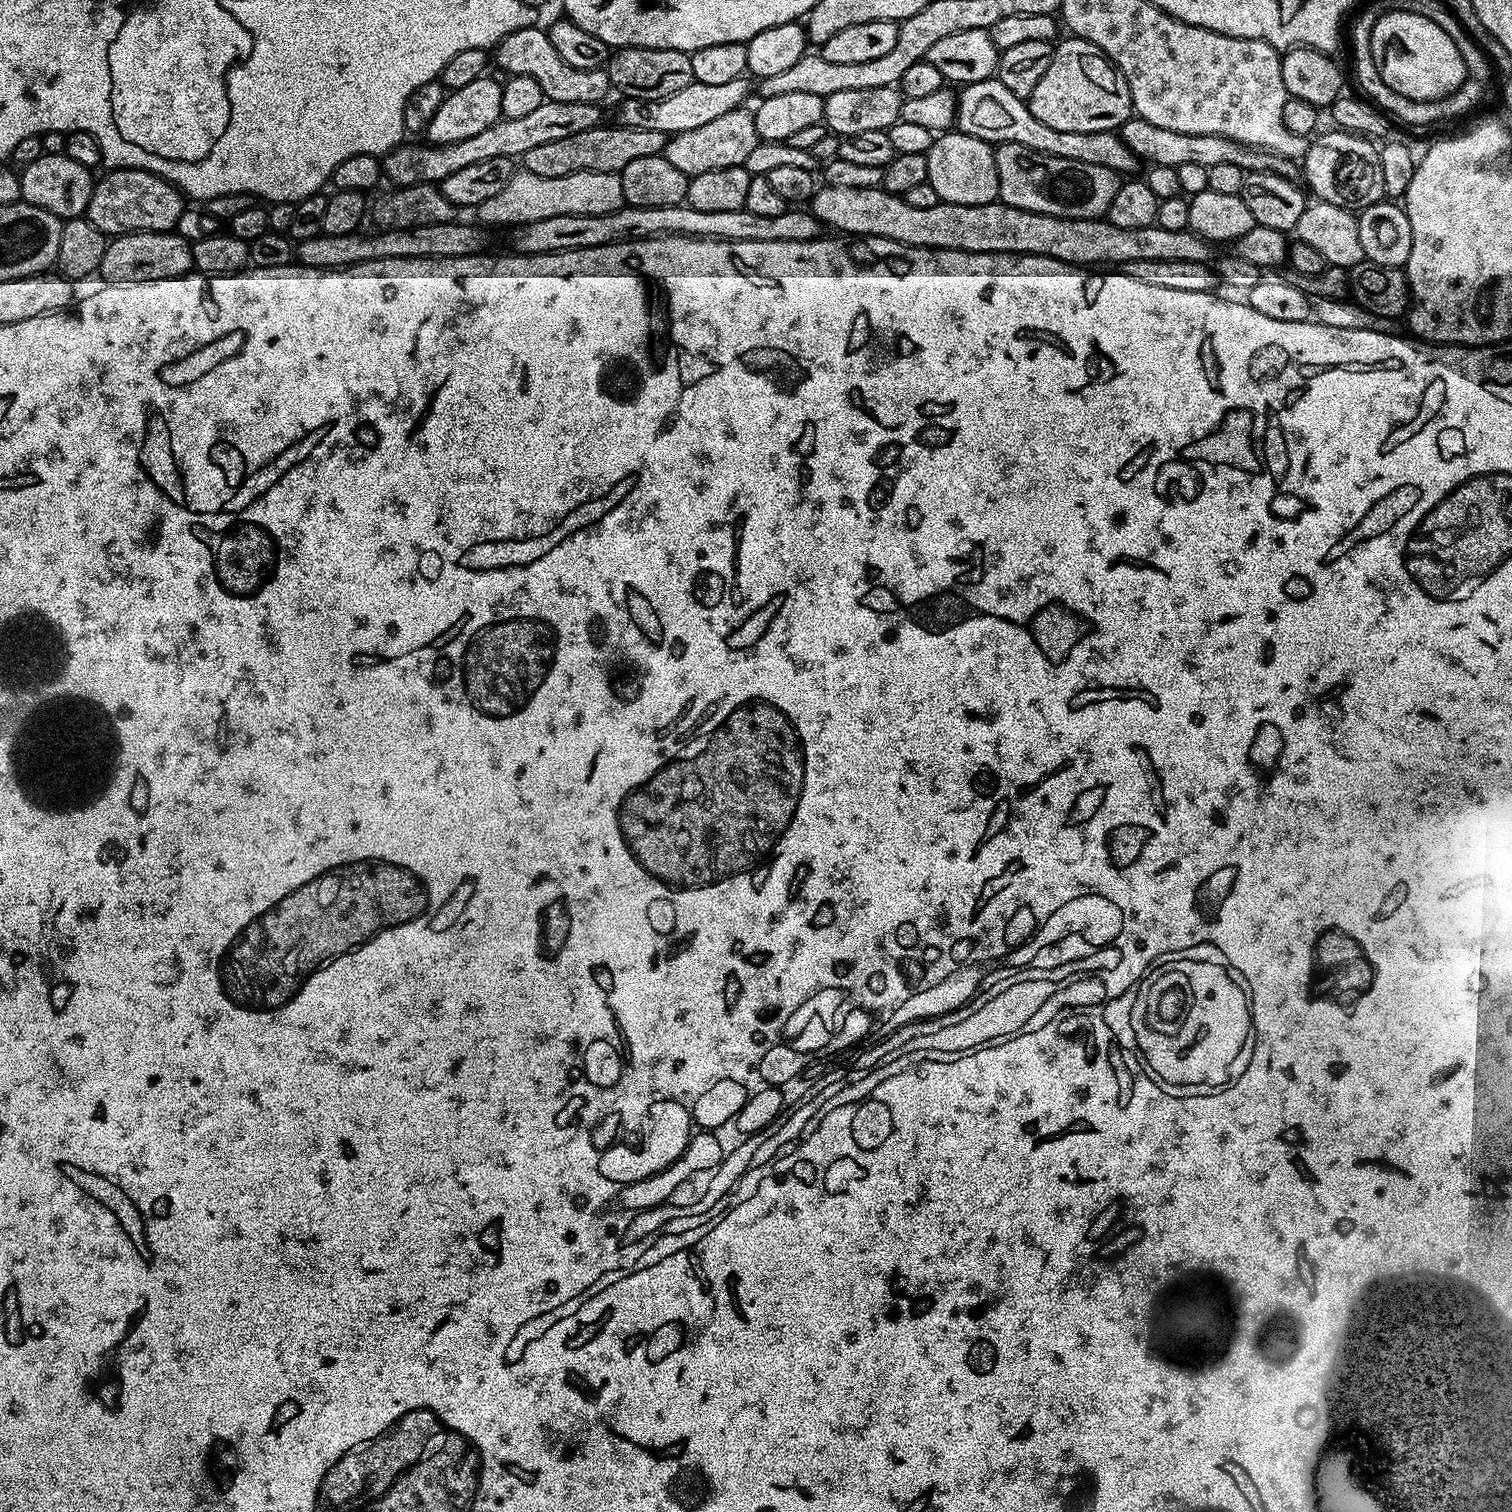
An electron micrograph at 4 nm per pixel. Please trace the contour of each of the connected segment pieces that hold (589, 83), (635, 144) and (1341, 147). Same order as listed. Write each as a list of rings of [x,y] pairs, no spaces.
[[[540,26],[514,30],[514,34],[506,34],[506,38],[502,38],[502,42],[494,49],[494,64],[508,76],[534,78],[534,82],[542,86],[545,97],[554,102],[600,104],[607,98],[608,92],[613,91],[607,67],[578,70],[578,66],[570,66],[570,62],[565,62],[562,54],[554,50],[554,42],[550,42],[547,31]]]
[[[601,126],[582,130],[582,134],[570,134],[570,138],[561,138],[554,142],[545,142],[539,146],[534,146],[531,150],[526,150],[526,154],[522,158],[523,171],[538,174],[541,178],[562,178],[566,174],[574,174],[575,172],[614,172],[619,174],[626,166],[630,166],[630,162],[634,162],[634,158],[650,158],[663,153],[666,138],[658,130],[615,127]]]
[[[1321,131],[1309,143],[1308,152],[1303,156],[1302,180],[1304,176],[1303,183],[1307,191],[1311,195],[1313,192],[1316,200],[1325,200],[1334,206],[1342,206],[1349,210],[1359,210],[1368,208],[1371,204],[1381,203],[1385,194],[1382,162],[1377,145],[1371,139],[1355,136],[1353,132],[1331,131]]]

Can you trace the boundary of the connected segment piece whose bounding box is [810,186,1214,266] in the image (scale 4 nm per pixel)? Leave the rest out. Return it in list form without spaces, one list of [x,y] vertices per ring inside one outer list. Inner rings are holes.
[[[820,186],[810,201],[810,211],[820,219],[821,225],[837,228],[837,233],[852,238],[877,236],[908,244],[912,248],[934,248],[945,252],[990,252],[1009,256],[1045,256],[1073,266],[1122,266],[1126,262],[1202,262],[1211,265],[1214,245],[1198,233],[1182,230],[1162,230],[1159,226],[1137,226],[1126,230],[1114,226],[1107,218],[1058,218],[1050,214],[1038,214],[1030,210],[1018,210],[1009,204],[993,202],[982,206],[945,204],[938,206],[910,206],[903,196],[890,194],[883,186],[878,188],[854,188],[852,186]]]

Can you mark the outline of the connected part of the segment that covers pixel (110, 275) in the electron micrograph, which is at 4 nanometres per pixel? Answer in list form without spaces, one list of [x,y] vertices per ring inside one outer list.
[[[179,231],[130,232],[107,241],[99,275],[105,276],[108,284],[129,284],[147,280],[165,280],[175,276],[186,276],[193,271],[192,246],[179,236]]]

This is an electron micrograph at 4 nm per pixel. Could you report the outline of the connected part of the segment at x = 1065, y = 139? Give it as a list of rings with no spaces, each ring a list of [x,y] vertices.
[[[998,78],[965,84],[959,89],[956,101],[955,127],[974,138],[982,138],[993,146],[998,144],[1021,144],[1030,150],[1038,150],[1042,154],[1050,154],[1054,158],[1074,158],[1074,162],[1090,162],[1093,166],[1106,166],[1106,170],[1117,174],[1132,174],[1136,167],[1141,167],[1136,155],[1124,144],[1119,131],[1115,132],[1071,132],[1070,130],[1054,130],[1054,126],[1046,126],[1046,122],[1038,122],[1034,114],[1030,114],[1027,103],[1020,100]]]

